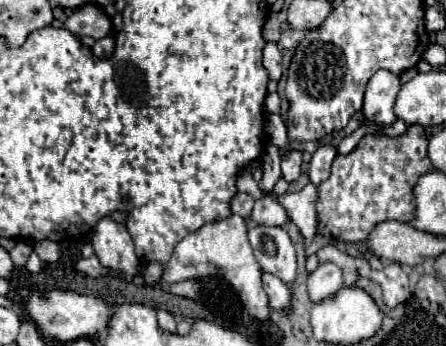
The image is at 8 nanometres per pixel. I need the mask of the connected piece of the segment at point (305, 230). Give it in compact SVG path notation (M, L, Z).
M309 182L302 191L278 195L276 201L296 223L304 237L304 249L308 249L316 235L316 186Z

